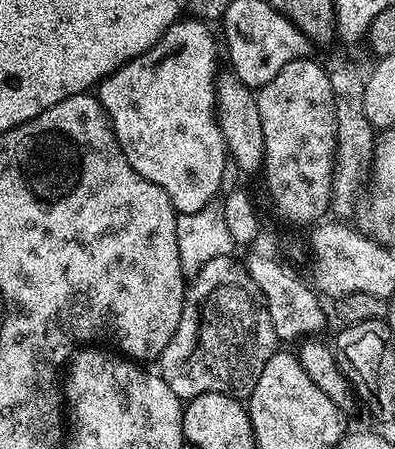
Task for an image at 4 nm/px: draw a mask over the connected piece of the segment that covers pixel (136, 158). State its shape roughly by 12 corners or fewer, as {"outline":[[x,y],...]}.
{"outline":[[181,17],[98,83],[134,172],[177,214],[230,162],[216,42]]}

